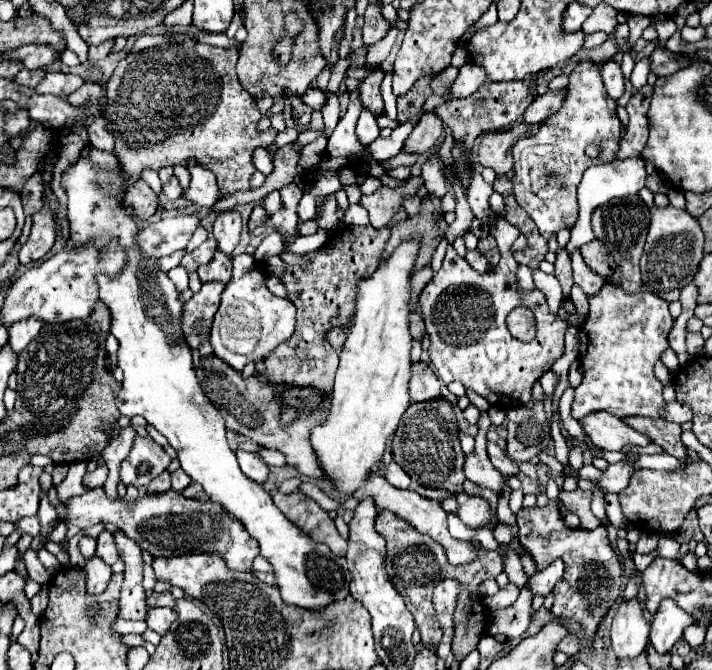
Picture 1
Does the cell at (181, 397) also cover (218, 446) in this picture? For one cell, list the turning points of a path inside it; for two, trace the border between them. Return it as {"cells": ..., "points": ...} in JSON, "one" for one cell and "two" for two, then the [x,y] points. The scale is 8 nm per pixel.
{"cells":"one","points":[[192,425]]}

